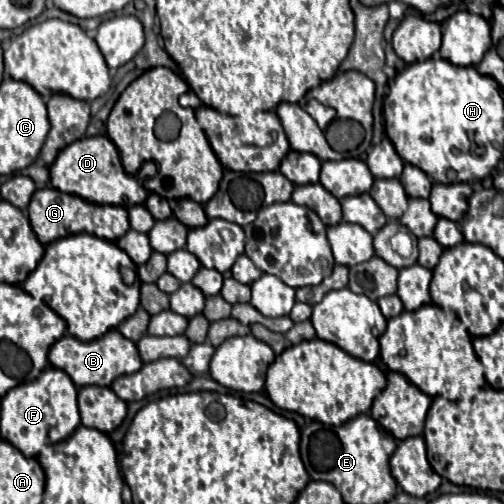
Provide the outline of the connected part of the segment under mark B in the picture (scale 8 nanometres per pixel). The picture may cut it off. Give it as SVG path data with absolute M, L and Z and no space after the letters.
M116 329L108 331L106 335L102 335L100 339L94 339L94 341L80 341L66 333L50 347L48 359L54 367L66 371L76 387L84 387L84 385L108 387L116 377L128 375L142 367L138 347L130 339L120 335L120 331L116 331Z

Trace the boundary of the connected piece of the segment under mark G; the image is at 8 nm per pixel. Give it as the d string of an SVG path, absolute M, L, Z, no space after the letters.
M44 187L36 191L36 195L32 195L30 207L27 207L27 216L30 217L32 229L38 235L42 245L48 245L50 241L56 241L74 233L90 233L108 241L116 241L120 239L120 235L124 235L130 229L128 211L124 207L90 203L90 201L84 201L82 197L56 191L54 187Z

